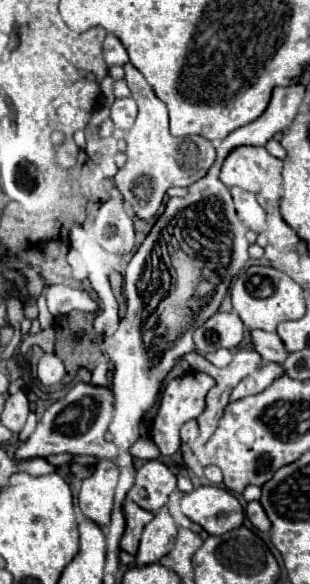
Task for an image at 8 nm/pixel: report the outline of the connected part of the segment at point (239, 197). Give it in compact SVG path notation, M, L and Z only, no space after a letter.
M231 187L229 191L233 195L235 209L237 209L237 215L243 221L243 225L255 233L261 233L265 229L265 211L255 201L255 195L249 191L243 191L239 187Z

